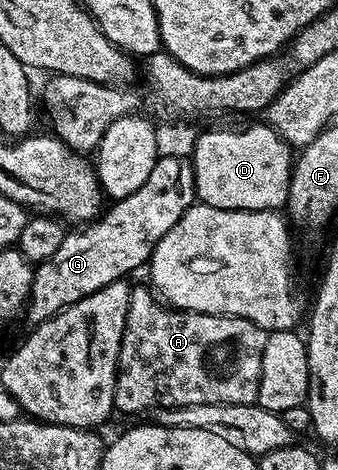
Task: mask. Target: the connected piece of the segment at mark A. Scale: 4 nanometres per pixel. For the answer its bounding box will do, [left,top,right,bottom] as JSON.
[114,285,267,414]

